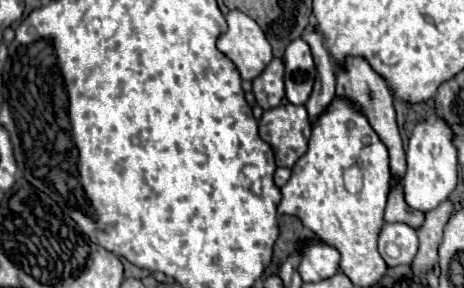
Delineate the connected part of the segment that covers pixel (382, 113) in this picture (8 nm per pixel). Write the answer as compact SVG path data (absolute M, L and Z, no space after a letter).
M346 58L346 66L336 68L336 94L344 96L344 100L352 100L352 104L356 104L356 108L360 108L360 112L364 112L364 116L368 116L372 130L380 136L382 144L388 148L392 180L402 180L402 176L406 172L406 156L404 156L402 138L400 138L400 132L398 132L398 126L396 126L392 92L386 86L384 78L380 74L376 74L364 58Z

